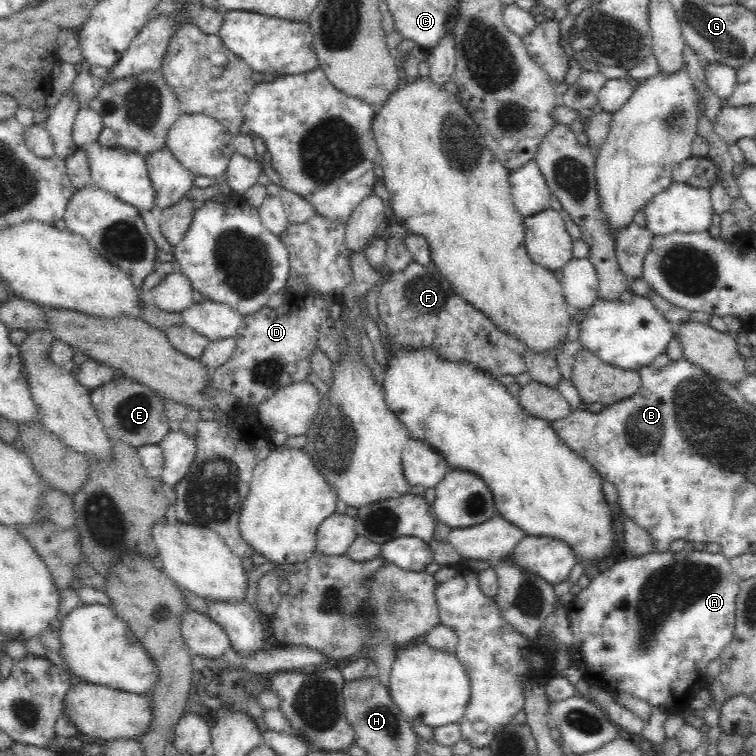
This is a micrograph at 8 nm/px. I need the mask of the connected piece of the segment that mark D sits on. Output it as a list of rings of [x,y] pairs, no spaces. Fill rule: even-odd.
[[[317,215],[304,225],[290,223],[282,232],[280,241],[286,246],[290,258],[285,282],[287,299],[281,307],[262,307],[261,311],[242,318],[235,334],[236,350],[230,360],[212,370],[211,382],[215,388],[232,394],[241,406],[258,406],[288,384],[308,381],[308,376],[313,373],[310,356],[320,347],[318,331],[327,318],[334,315],[334,308],[342,301],[342,290],[352,282],[351,251],[345,242],[345,229],[344,222]]]

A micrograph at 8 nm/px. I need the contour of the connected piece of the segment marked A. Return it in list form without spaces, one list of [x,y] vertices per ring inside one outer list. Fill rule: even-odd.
[[[691,551],[681,554],[666,552],[648,552],[643,555],[628,555],[627,559],[620,560],[600,571],[589,581],[586,587],[582,587],[574,596],[577,606],[576,612],[568,613],[570,628],[573,634],[571,644],[572,665],[582,672],[583,679],[593,686],[601,687],[608,692],[628,692],[635,698],[646,700],[650,706],[662,706],[668,714],[678,715],[689,708],[688,702],[694,696],[695,691],[705,690],[707,684],[708,662],[719,658],[720,651],[732,640],[735,604],[741,579],[734,574],[729,559],[721,552],[710,553],[708,551]]]

